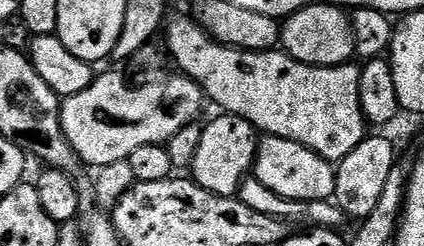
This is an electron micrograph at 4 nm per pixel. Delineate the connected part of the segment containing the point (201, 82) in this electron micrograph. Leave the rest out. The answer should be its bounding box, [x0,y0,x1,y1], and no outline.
[164,17,367,164]

